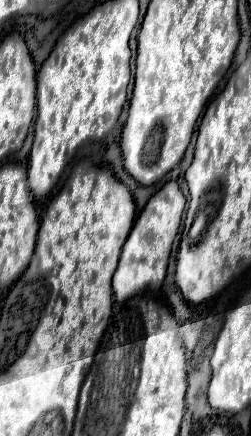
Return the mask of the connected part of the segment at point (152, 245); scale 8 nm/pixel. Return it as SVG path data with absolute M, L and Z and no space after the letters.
M167 182L157 194L149 198L139 218L135 220L135 226L123 246L117 272L113 276L113 292L117 302L125 302L141 288L163 284L163 278L167 272L167 258L171 252L173 238L177 236L177 230L181 224L183 208L185 208L185 196L181 194L177 182Z

